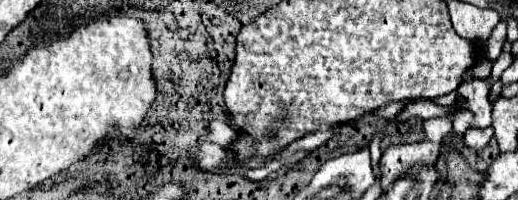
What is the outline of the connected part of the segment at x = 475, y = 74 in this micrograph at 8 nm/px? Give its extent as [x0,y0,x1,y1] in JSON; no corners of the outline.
[472,60,493,80]

